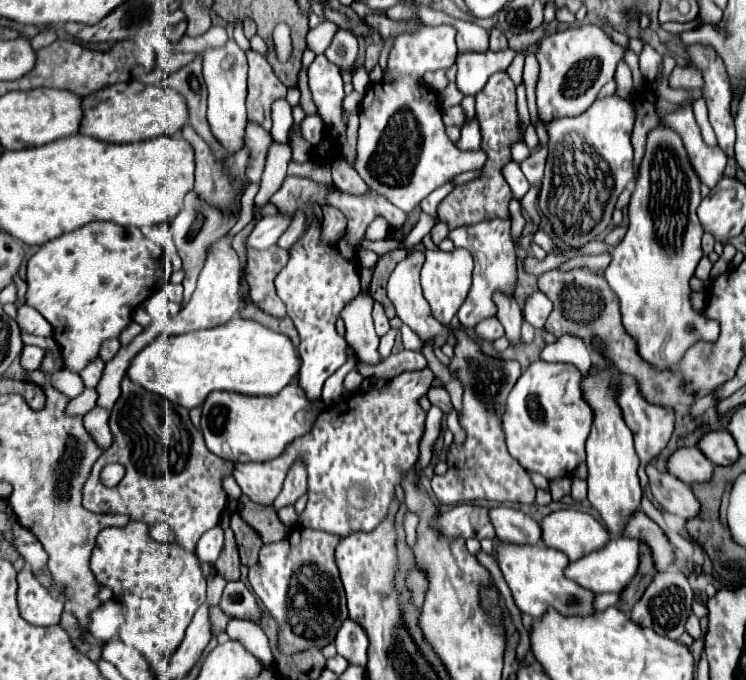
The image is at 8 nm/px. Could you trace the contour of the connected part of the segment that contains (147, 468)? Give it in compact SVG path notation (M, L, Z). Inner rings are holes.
M128 377L122 381L122 395L110 413L108 425L114 435L114 443L94 463L90 477L86 479L82 487L82 505L92 513L124 513L132 521L142 521L148 525L162 523L162 521L170 523L170 527L176 531L176 543L186 547L188 551L194 551L200 535L216 527L220 521L220 515L226 507L226 493L222 489L222 477L232 473L234 463L208 451L200 429L196 429L188 417L188 409L178 407L170 403L168 399L162 399L160 395L154 395L134 385ZM108 463L122 463L126 467L124 479L112 489L104 487L98 477L102 467Z

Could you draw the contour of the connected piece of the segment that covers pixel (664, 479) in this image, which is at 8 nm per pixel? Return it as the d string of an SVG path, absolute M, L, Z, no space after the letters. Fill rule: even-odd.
M651 464L646 466L646 474L650 479L648 483L650 493L662 505L662 509L682 519L690 519L698 515L698 499L694 499L690 485L682 483L680 479L674 479L670 473L660 473Z

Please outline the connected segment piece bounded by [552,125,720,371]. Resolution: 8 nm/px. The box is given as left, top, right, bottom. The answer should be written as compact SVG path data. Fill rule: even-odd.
M658 125L654 127L648 137L646 137L646 153L642 157L642 163L638 167L636 173L636 187L632 191L632 199L628 205L628 217L630 217L630 225L628 225L628 233L622 239L620 245L616 247L608 247L603 241L594 240L587 246L575 249L561 249L556 247L552 253L564 253L568 257L573 258L576 255L595 255L597 253L608 252L612 255L612 263L606 269L606 281L610 283L610 287L614 289L614 293L620 299L620 311L622 311L622 323L626 327L626 331L630 335L636 337L638 341L638 349L642 359L646 359L648 363L652 363L654 367L668 371L668 367L672 367L678 359L682 359L682 355L686 353L686 349L696 343L698 339L704 341L714 341L720 333L718 323L706 319L702 315L702 311L694 311L690 305L690 277L694 275L694 269L698 265L698 261L702 259L702 247L700 247L700 239L704 235L704 229L698 221L696 209L700 205L702 197L700 197L700 179L688 159L686 147L680 139L680 135L666 125ZM692 325L694 331L686 331L686 327Z

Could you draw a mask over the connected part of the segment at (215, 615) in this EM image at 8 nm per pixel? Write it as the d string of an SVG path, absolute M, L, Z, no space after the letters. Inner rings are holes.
M210 607L210 621L212 621L212 633L214 633L214 635L224 633L228 621L232 621L232 619L234 619L234 617L222 613L220 607Z

